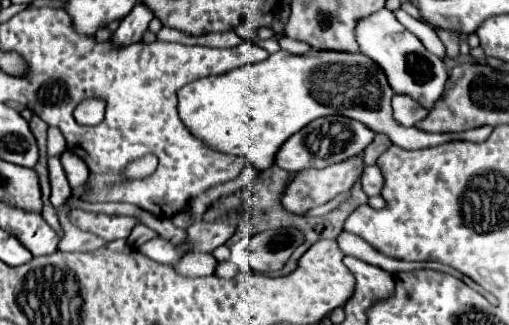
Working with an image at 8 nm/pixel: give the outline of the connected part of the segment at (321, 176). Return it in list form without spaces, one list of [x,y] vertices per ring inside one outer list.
[[[351,158],[323,170],[303,170],[287,186],[281,204],[291,214],[305,214],[311,208],[333,200],[341,192],[347,192],[361,176],[363,168],[365,164],[361,158]]]

